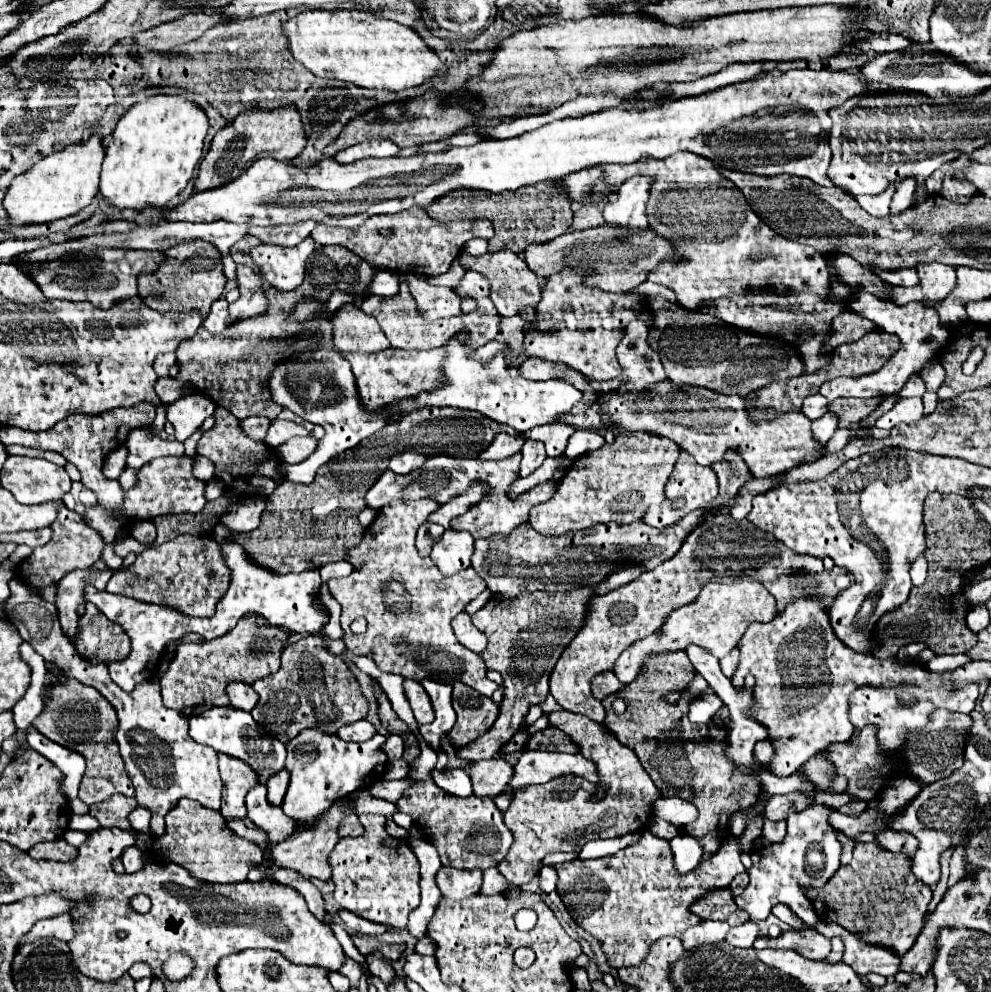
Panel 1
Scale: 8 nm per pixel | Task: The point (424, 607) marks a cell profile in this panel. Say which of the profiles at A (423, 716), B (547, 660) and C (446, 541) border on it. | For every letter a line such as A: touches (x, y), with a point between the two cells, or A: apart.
A: touches (412, 679)
B: touches (483, 661)
C: touches (443, 573)

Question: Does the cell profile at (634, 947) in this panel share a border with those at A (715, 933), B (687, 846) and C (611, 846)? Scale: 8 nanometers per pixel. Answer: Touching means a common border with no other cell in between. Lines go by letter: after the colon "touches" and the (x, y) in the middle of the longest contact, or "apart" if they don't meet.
A: touches (689, 926)
B: touches (674, 862)
C: touches (611, 855)

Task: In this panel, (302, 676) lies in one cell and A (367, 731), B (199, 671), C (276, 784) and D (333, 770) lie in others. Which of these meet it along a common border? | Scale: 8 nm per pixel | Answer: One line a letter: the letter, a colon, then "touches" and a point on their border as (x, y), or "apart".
A: touches (348, 724)
B: touches (271, 673)
C: apart
D: touches (312, 728)

